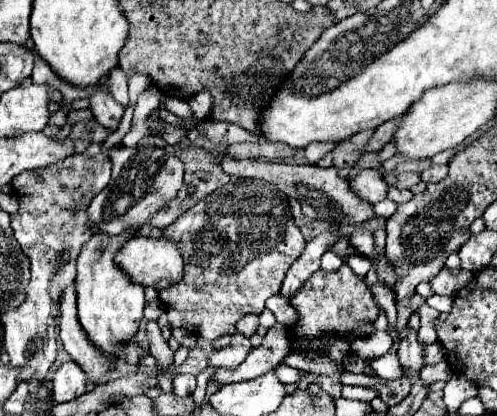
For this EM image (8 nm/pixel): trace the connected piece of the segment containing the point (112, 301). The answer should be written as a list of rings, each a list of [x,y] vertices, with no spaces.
[[[125,232],[121,236],[111,236],[107,242],[107,248],[101,250],[101,242],[107,236],[93,234],[93,238],[83,246],[79,258],[77,258],[77,308],[79,308],[79,322],[83,330],[87,332],[87,338],[107,356],[115,356],[117,344],[127,344],[133,340],[133,336],[139,332],[139,322],[143,318],[143,306],[145,306],[145,288],[139,284],[133,284],[129,276],[123,276],[123,270],[119,270],[113,262],[115,252],[121,248],[123,242],[133,238],[133,232]]]

